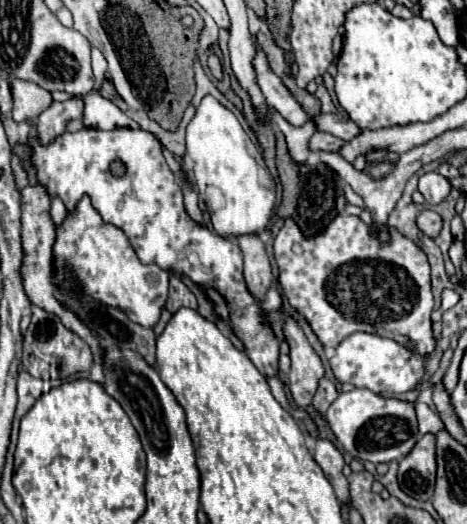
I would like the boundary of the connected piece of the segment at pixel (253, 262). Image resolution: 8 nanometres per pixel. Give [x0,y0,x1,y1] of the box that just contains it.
[237,235,273,299]

